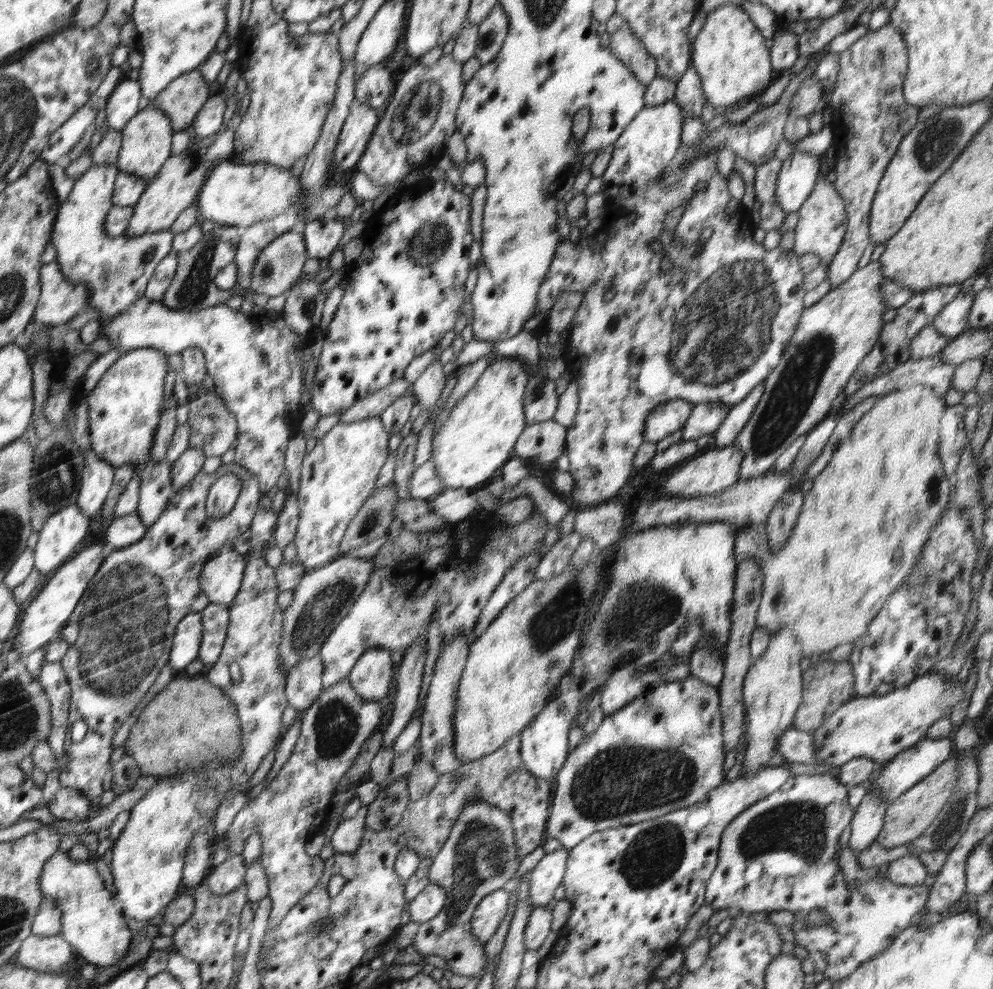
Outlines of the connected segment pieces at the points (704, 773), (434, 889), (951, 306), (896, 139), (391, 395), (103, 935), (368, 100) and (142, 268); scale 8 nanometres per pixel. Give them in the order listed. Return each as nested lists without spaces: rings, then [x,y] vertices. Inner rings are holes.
[[[690,675],[682,680],[673,680],[663,684],[661,682],[656,684],[655,687],[648,687],[638,698],[625,704],[620,710],[604,717],[592,734],[586,734],[581,743],[569,751],[564,766],[558,771],[556,776],[556,797],[552,802],[552,808],[549,808],[548,823],[545,829],[546,838],[556,838],[564,849],[570,851],[576,844],[593,833],[603,832],[610,828],[616,829],[617,827],[624,827],[630,824],[639,824],[665,816],[670,812],[675,812],[677,809],[698,804],[707,794],[716,790],[726,777],[726,774],[722,774],[726,752],[723,749],[723,736],[721,733],[723,731],[723,722],[720,707],[719,689]]]
[[[428,883],[406,904],[406,920],[426,923],[442,910],[447,899],[446,891],[437,884]]]
[[[976,277],[966,280],[962,290],[954,297],[954,300],[951,300],[933,321],[934,329],[950,340],[967,332],[968,314],[970,314],[975,295],[974,293],[968,295],[966,292],[975,280]]]
[[[890,23],[868,32],[840,54],[840,70],[831,94],[830,108],[836,116],[831,124],[835,133],[833,146],[837,148],[835,170],[832,183],[843,198],[847,212],[847,229],[840,248],[836,251],[827,268],[827,280],[831,290],[838,288],[848,280],[857,269],[858,261],[870,240],[869,220],[871,206],[888,163],[896,154],[896,149],[904,135],[917,125],[921,108],[907,104],[903,95],[903,82],[907,73],[907,46],[902,34]]]
[[[402,379],[396,380],[389,386],[355,402],[340,415],[340,421],[349,423],[378,416],[381,412],[384,412],[387,406],[390,406],[395,400],[406,394],[408,388],[410,388],[410,382]]]
[[[56,852],[42,873],[43,898],[53,898],[57,908],[63,912],[60,917],[60,923],[62,923],[61,937],[76,948],[81,960],[105,967],[118,967],[121,960],[125,958],[129,944],[135,939],[136,931],[130,932],[126,928],[126,922],[120,914],[120,908],[116,908],[112,894],[104,888],[104,878],[98,874],[97,867],[94,866],[94,863],[88,861],[76,862],[71,860],[68,853]]]
[[[386,65],[368,68],[355,81],[355,85],[355,100],[376,110],[383,109],[388,96],[394,91],[390,69]]]
[[[92,163],[84,175],[74,181],[73,189],[59,212],[52,239],[52,244],[56,250],[55,260],[60,264],[60,271],[66,273],[68,279],[90,285],[89,305],[93,309],[100,310],[100,319],[108,319],[108,321],[125,312],[136,304],[139,298],[146,295],[147,284],[150,282],[155,268],[165,256],[172,253],[171,246],[174,235],[171,230],[135,237],[127,237],[126,235],[111,237],[107,233],[106,220],[114,206],[115,180],[118,178],[119,171],[117,164]]]

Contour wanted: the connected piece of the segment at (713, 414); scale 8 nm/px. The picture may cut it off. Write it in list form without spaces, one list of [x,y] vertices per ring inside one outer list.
[[[720,403],[693,405],[691,415],[682,428],[682,441],[696,441],[704,434],[713,434],[727,414],[727,408]]]

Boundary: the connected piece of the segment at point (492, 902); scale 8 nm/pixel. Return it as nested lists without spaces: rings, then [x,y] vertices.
[[[503,887],[487,894],[474,909],[470,932],[482,946],[493,938],[500,928],[508,908],[509,888]]]

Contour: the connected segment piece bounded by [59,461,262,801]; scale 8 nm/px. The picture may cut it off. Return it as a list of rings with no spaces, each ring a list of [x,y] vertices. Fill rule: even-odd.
[[[234,461],[222,464],[212,474],[200,471],[187,487],[174,493],[160,520],[154,523],[138,542],[108,553],[104,564],[92,578],[91,586],[79,600],[70,622],[61,633],[61,637],[69,644],[60,661],[72,690],[72,706],[69,707],[67,721],[70,727],[76,720],[83,720],[88,726],[81,742],[73,742],[70,733],[65,740],[63,747],[64,752],[68,753],[68,764],[59,772],[61,786],[80,789],[88,801],[93,801],[105,792],[102,790],[102,778],[110,770],[108,760],[112,754],[112,735],[120,728],[120,722],[128,718],[130,712],[144,700],[144,696],[148,696],[148,692],[156,688],[156,680],[160,680],[160,670],[169,662],[172,639],[178,622],[188,614],[202,612],[210,603],[208,595],[200,592],[202,589],[199,586],[199,574],[202,567],[215,550],[241,536],[248,529],[259,507],[261,496],[258,479]],[[232,475],[240,477],[243,482],[238,500],[226,516],[212,519],[205,511],[209,488],[217,478]]]

